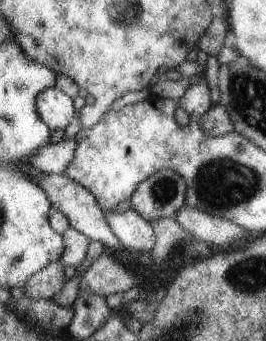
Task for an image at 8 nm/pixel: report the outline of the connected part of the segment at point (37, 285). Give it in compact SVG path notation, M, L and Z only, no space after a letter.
M57 260L34 273L23 285L25 297L32 300L52 300L53 295L69 280L65 277L63 267L60 260Z

